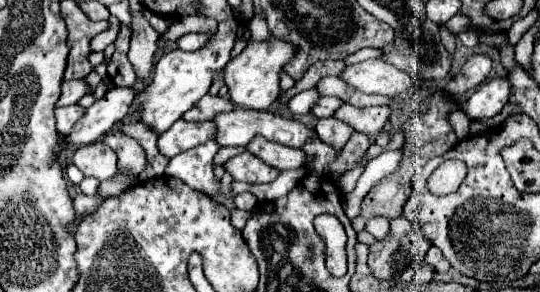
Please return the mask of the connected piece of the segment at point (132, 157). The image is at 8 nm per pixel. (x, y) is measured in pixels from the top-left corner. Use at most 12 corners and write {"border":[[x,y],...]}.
{"border":[[122,130],[104,136],[118,154],[118,170],[140,174],[146,152]]}

